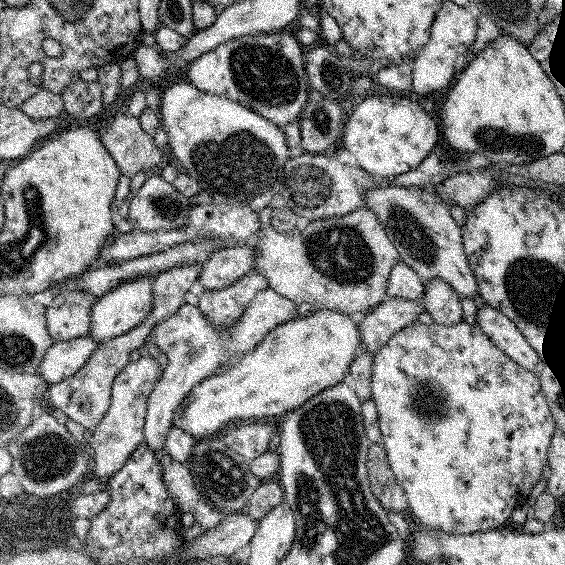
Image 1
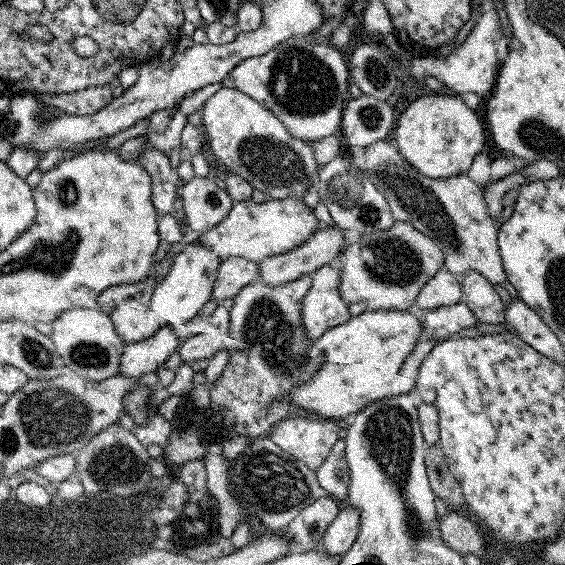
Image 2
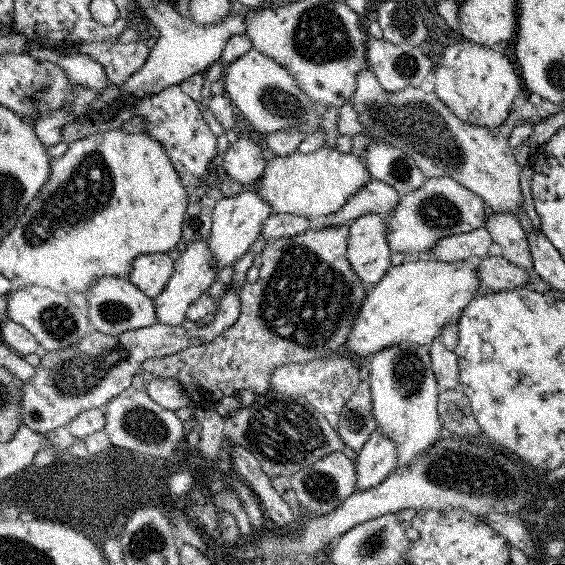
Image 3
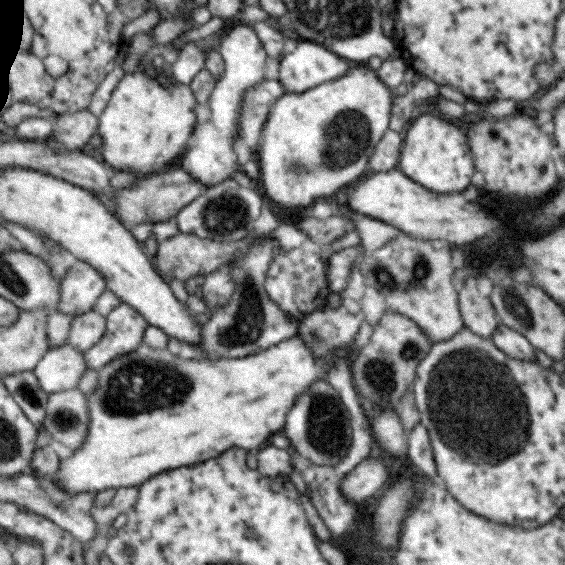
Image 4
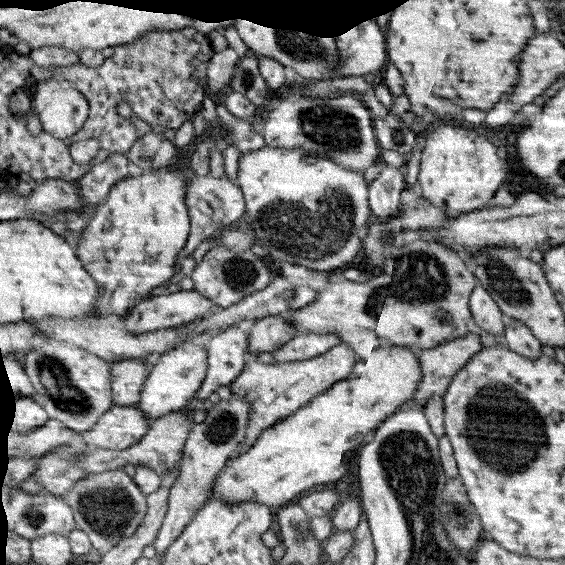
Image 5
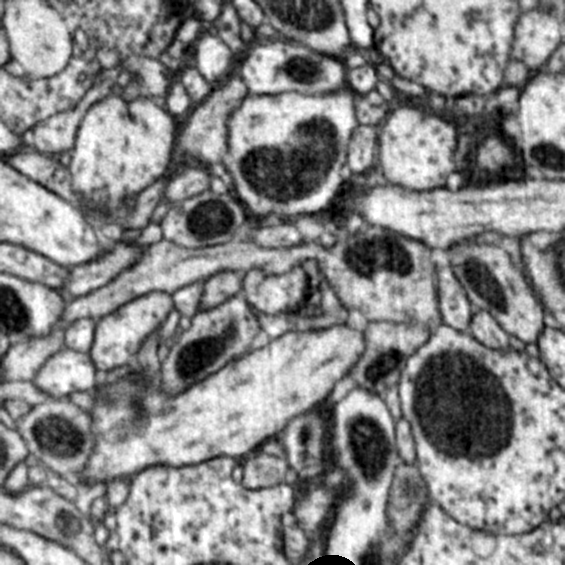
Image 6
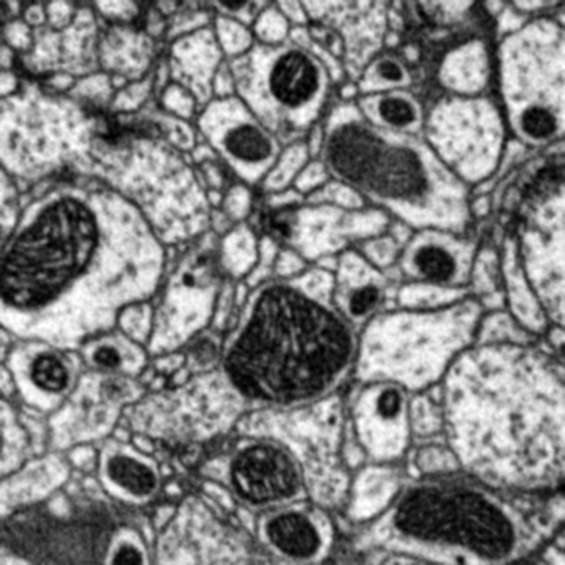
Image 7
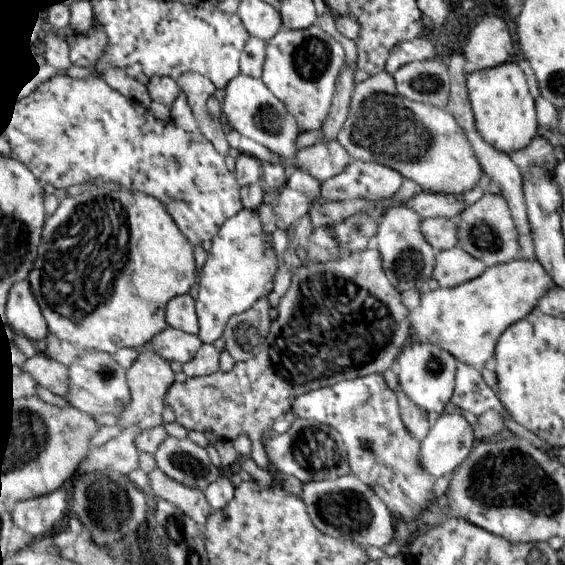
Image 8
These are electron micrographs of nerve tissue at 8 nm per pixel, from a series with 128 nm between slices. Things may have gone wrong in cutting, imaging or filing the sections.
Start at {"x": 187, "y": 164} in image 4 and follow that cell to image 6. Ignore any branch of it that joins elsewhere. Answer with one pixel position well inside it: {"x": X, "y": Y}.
{"x": 214, "y": 57}

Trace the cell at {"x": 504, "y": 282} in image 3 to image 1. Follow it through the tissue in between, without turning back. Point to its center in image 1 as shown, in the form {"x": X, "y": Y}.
{"x": 381, "y": 325}

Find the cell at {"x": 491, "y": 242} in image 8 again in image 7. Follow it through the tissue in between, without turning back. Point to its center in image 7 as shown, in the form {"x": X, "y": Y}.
{"x": 435, "y": 255}

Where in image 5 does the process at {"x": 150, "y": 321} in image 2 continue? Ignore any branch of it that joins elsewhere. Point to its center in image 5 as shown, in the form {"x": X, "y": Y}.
{"x": 129, "y": 377}

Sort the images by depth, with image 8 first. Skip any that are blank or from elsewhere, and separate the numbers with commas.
8, 7, 3, 2, 1, 5, 6, 4

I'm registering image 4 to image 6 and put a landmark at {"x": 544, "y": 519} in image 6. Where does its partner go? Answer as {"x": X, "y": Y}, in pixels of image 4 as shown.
{"x": 562, "y": 520}

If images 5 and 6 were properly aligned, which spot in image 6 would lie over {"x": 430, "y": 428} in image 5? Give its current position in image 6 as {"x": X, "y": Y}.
{"x": 392, "y": 404}

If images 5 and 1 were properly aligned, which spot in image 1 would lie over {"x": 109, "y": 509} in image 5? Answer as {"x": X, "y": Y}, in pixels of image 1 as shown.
{"x": 33, "y": 448}

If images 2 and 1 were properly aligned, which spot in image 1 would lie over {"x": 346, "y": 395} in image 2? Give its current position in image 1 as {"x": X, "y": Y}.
{"x": 290, "y": 387}

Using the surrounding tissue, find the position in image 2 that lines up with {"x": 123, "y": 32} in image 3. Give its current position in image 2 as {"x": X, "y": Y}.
{"x": 98, "y": 72}

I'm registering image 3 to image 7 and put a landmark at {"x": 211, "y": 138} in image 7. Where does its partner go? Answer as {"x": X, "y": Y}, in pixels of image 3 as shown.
{"x": 228, "y": 93}

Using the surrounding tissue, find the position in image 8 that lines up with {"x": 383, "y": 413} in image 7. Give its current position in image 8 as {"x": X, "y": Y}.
{"x": 428, "y": 388}

